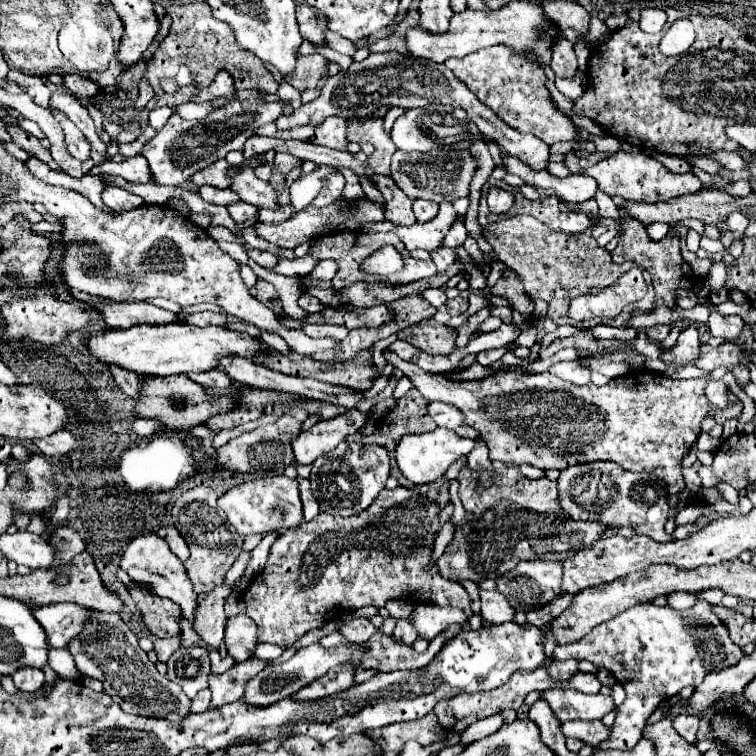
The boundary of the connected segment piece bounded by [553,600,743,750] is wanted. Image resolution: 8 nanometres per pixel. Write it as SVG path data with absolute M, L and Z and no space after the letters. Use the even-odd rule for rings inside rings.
M705 600L695 604L693 608L687 608L687 610L673 610L669 606L659 608L655 604L637 604L637 606L621 612L613 620L599 624L587 636L583 636L579 642L557 646L553 652L553 658L559 658L559 660L567 660L567 658L589 660L597 668L609 670L613 674L613 678L627 692L625 702L615 708L617 718L615 718L615 724L611 726L609 740L605 740L605 744L599 744L601 750L613 750L613 748L629 750L629 748L633 748L641 740L641 732L647 724L647 718L659 708L659 704L663 704L671 696L679 694L685 686L701 684L701 678L709 670L721 670L721 668L737 664L741 660L741 656L743 656L741 648L737 648L737 644L733 644L733 640L729 638L729 630L725 628L725 624L721 624L719 616L713 612L713 604L709 604ZM701 634L709 634L703 644L701 644Z

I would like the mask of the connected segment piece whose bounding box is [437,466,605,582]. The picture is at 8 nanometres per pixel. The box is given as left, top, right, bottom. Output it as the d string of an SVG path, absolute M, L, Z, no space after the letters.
M463 466L463 470L459 472L457 478L461 482L459 498L463 502L463 508L473 514L473 520L463 524L461 528L457 528L453 542L449 544L445 554L437 560L441 576L445 576L449 580L473 580L473 582L481 582L487 578L495 580L501 574L515 568L521 560L563 562L569 556L573 556L575 552L579 552L581 546L595 542L605 530L603 524L575 522L573 518L569 518L557 504L557 482L553 482L549 478L537 478L537 480L523 478L523 474L517 466L505 466L501 470L493 470L493 484L485 492L477 492L477 488L473 488L473 472L469 472L467 466Z

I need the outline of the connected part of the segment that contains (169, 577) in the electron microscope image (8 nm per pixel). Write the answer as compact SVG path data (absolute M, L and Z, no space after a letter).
M143 534L137 536L123 552L121 556L121 568L129 574L129 578L135 584L149 584L149 588L153 588L153 594L161 596L161 598L169 598L173 602L177 602L181 606L183 616L193 622L195 620L195 598L197 594L193 592L193 584L185 572L183 562L169 550L169 546L165 544L165 540L161 540L157 534Z

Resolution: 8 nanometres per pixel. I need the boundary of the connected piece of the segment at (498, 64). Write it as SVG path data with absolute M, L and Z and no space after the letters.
M493 46L479 52L473 52L465 58L449 58L445 66L461 80L483 104L487 104L503 122L519 132L529 132L541 138L547 146L555 142L583 142L581 134L577 134L575 124L563 112L557 112L557 106L551 100L549 90L545 88L545 74L541 66L525 60L521 52L513 52L513 48Z

